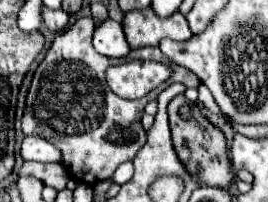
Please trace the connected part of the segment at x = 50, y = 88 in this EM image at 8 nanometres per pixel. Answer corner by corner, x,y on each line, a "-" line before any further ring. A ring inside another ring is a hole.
88,16
88,18
78,18
68,30
60,32
54,38
46,58
40,62
40,66
32,78
32,86
30,86
30,92
26,98
26,112
22,118
24,134
28,134
28,136
36,134
36,136
42,136
42,138
54,142
62,150
62,164
66,164
70,176
80,182
86,182
86,184
108,180
118,164
122,164
126,160
134,160
136,152
146,144
146,130
142,128
140,118
144,114
144,106
152,98
156,98
172,83
182,83
186,88
200,86
200,80
194,72
190,72
184,66
171,64
172,76
155,88
154,92
150,92
142,100
122,100
108,88
108,82
106,82
106,68
116,62
110,58
102,58
102,54
98,54
94,50
92,32
94,32
94,20

